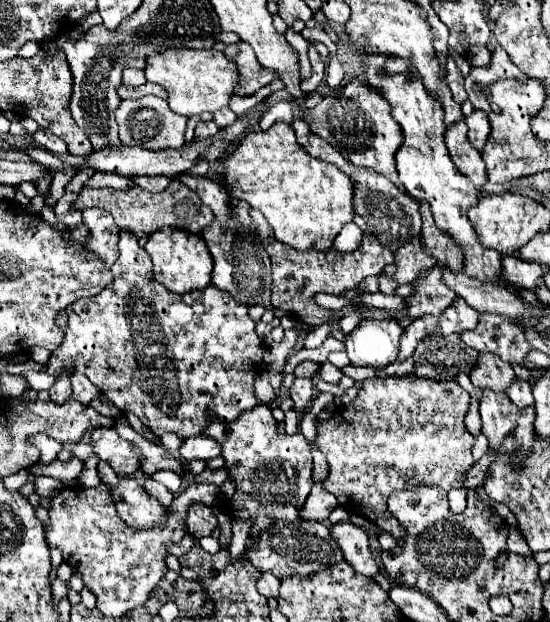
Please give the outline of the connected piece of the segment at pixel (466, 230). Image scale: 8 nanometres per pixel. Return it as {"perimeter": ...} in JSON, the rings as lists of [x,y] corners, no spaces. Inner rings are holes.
{"perimeter":[[[360,53],[360,63],[364,67],[366,81],[372,87],[376,87],[378,93],[390,103],[392,117],[402,127],[404,141],[402,141],[400,149],[396,151],[398,181],[416,201],[430,203],[436,227],[442,233],[450,235],[454,239],[454,243],[458,245],[458,249],[462,251],[462,273],[472,279],[484,281],[484,283],[502,285],[502,281],[500,281],[502,257],[490,249],[484,249],[478,243],[476,233],[468,219],[468,209],[478,205],[480,195],[474,189],[474,185],[470,185],[470,181],[466,181],[466,177],[462,177],[462,173],[458,173],[458,169],[454,169],[454,163],[450,161],[448,149],[444,145],[446,127],[442,123],[444,121],[442,101],[438,97],[432,97],[428,93],[428,89],[424,87],[422,79],[412,77],[414,75],[412,71],[390,75],[384,67],[390,57],[392,55],[382,55],[382,53]]]}

